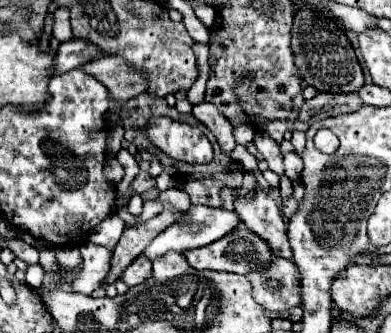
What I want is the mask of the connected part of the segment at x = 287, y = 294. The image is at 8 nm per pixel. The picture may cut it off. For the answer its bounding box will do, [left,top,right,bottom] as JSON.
[247,258,301,312]

